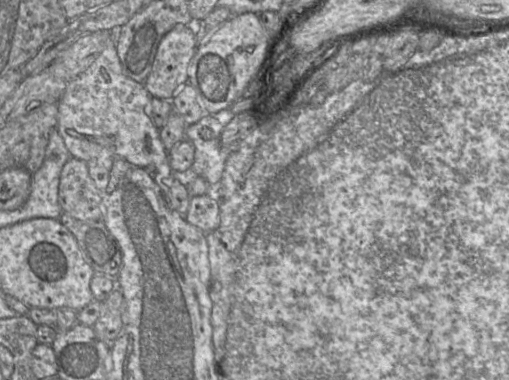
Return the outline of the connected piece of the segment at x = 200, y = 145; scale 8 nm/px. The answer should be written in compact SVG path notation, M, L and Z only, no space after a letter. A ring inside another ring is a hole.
M206 115L198 122L187 125L185 140L192 142L195 148L194 160L190 170L204 178L212 188L217 188L221 182L228 156L237 150L237 144L222 146L220 135L224 126L213 115ZM203 128L213 131L213 138L205 140L201 136Z

